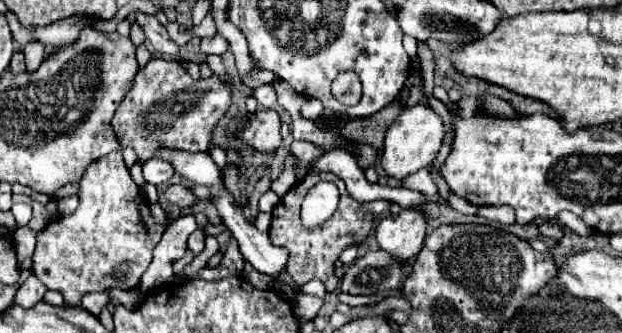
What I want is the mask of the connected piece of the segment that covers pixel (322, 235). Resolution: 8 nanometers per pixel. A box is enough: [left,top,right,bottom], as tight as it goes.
[269,173,375,291]

